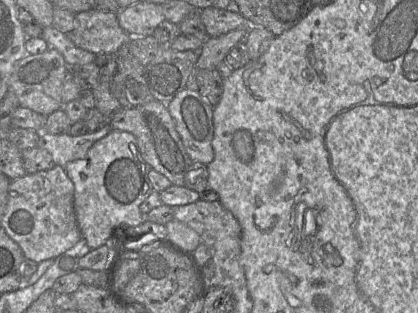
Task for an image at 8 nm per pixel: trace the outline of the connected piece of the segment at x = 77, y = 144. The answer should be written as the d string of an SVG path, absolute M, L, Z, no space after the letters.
M106 125L96 132L88 132L80 136L68 133L50 134L46 131L38 132L38 147L47 150L55 165L64 167L68 162L85 158L90 147L111 131Z

